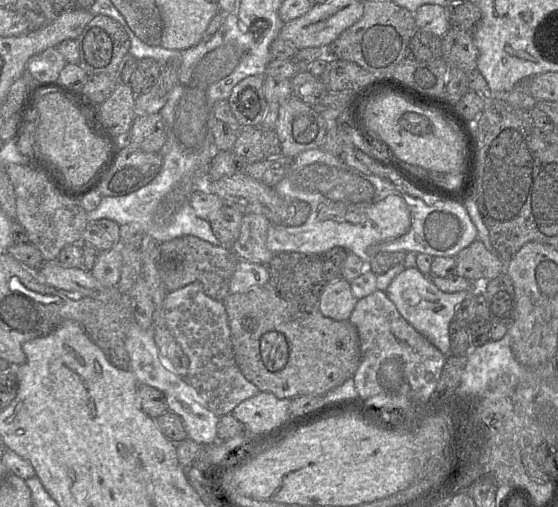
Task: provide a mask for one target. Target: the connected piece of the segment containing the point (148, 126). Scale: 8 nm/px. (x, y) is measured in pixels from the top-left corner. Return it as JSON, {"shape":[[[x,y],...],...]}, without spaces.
{"shape":[[[160,113],[135,117],[130,128],[130,145],[144,152],[159,153],[165,141],[166,130]]]}

